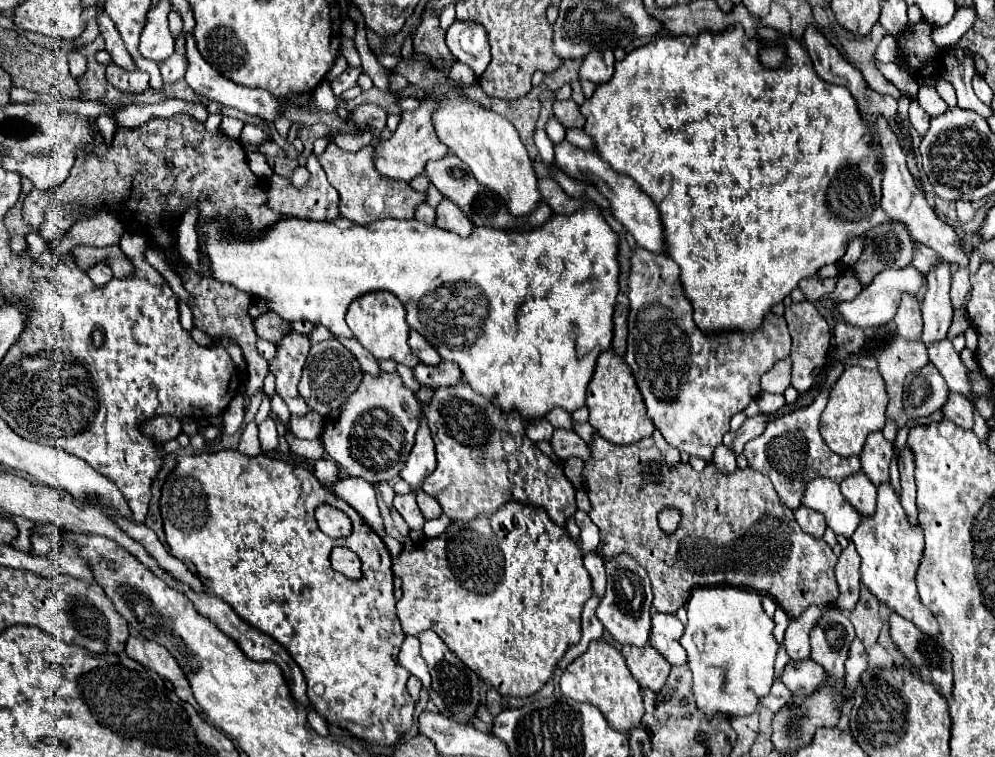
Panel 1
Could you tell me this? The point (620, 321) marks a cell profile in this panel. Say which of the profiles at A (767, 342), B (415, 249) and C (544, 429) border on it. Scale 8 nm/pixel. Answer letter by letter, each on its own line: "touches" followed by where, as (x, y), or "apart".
A: touches (627, 332)
B: touches (612, 326)
C: apart

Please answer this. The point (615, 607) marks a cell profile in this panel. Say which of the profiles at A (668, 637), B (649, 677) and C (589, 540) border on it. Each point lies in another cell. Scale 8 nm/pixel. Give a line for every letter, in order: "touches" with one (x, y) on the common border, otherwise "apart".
A: touches (650, 629)
B: touches (637, 646)
C: apart

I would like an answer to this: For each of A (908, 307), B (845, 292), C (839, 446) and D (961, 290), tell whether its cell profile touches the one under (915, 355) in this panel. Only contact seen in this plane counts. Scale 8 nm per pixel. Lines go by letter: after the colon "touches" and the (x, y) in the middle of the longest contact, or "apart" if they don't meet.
A: touches (907, 340)
B: apart
C: touches (886, 391)
D: apart

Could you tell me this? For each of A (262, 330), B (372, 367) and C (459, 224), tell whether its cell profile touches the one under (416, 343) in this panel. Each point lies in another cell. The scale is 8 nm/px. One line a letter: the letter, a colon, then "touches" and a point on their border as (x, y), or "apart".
A: apart
B: apart
C: apart

